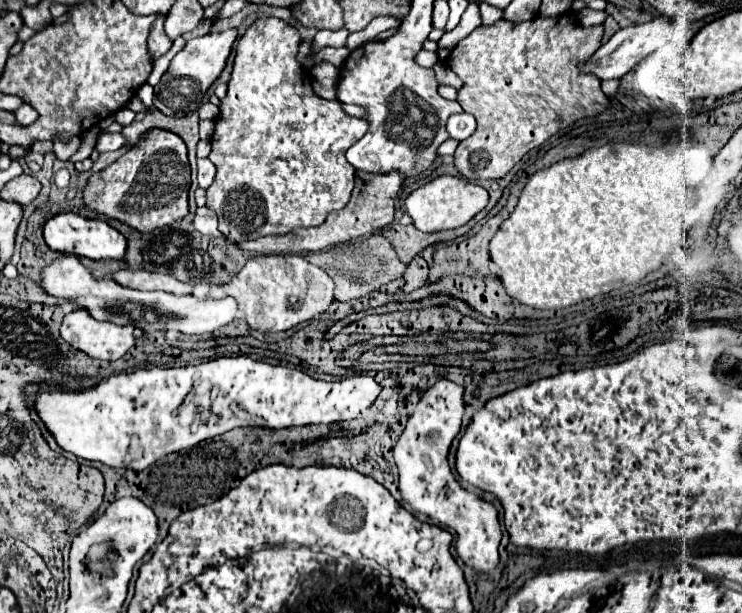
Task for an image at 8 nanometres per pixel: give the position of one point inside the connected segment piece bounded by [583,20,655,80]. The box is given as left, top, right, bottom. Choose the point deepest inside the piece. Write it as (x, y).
(629, 46)

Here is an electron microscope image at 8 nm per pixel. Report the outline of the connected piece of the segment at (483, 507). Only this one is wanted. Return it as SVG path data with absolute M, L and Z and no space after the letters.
M441 378L423 394L393 450L399 468L399 492L413 510L433 518L435 522L451 528L457 534L455 550L467 566L475 568L477 572L489 572L499 564L499 512L491 502L485 502L483 498L467 492L455 480L447 462L451 442L461 430L463 414L463 386Z

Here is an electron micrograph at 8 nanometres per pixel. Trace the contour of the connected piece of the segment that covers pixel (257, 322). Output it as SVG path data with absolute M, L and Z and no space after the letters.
M269 254L247 260L243 270L233 276L229 284L213 286L207 298L231 296L237 300L239 310L251 330L257 332L287 332L301 322L315 320L327 312L335 300L335 284L329 274L309 264L301 254Z

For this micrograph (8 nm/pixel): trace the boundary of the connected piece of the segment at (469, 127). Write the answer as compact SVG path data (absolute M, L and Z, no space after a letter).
M467 112L453 114L453 116L449 118L449 122L447 122L447 130L449 130L451 138L455 138L455 140L459 140L459 142L461 142L461 140L467 140L469 136L473 136L475 128L477 128L477 122L475 122L475 118L473 118L471 114L467 114Z

